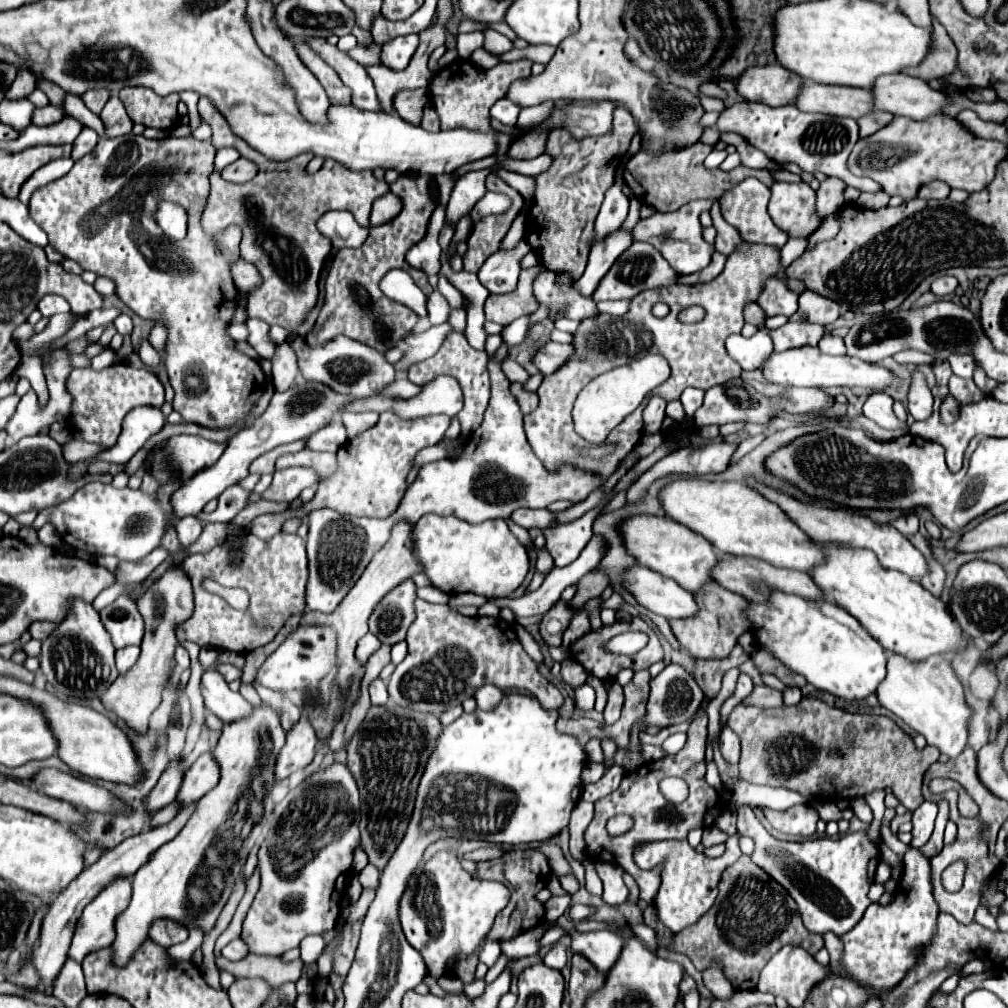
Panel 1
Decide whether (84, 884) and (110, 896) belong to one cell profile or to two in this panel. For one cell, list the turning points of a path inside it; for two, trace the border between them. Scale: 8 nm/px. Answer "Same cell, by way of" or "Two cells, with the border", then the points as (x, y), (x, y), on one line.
Two cells, with the border (77, 925), (85, 906), (90, 904), (93, 898), (96, 898), (97, 894), (100, 894), (101, 890), (109, 882), (118, 877), (132, 879)

